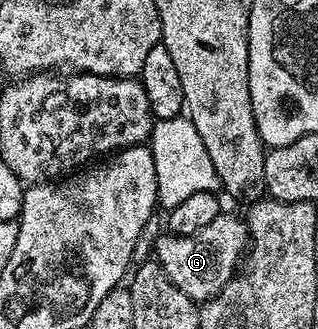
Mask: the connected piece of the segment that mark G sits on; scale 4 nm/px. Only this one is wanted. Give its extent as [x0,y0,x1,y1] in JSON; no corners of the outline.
[154,212,248,302]

